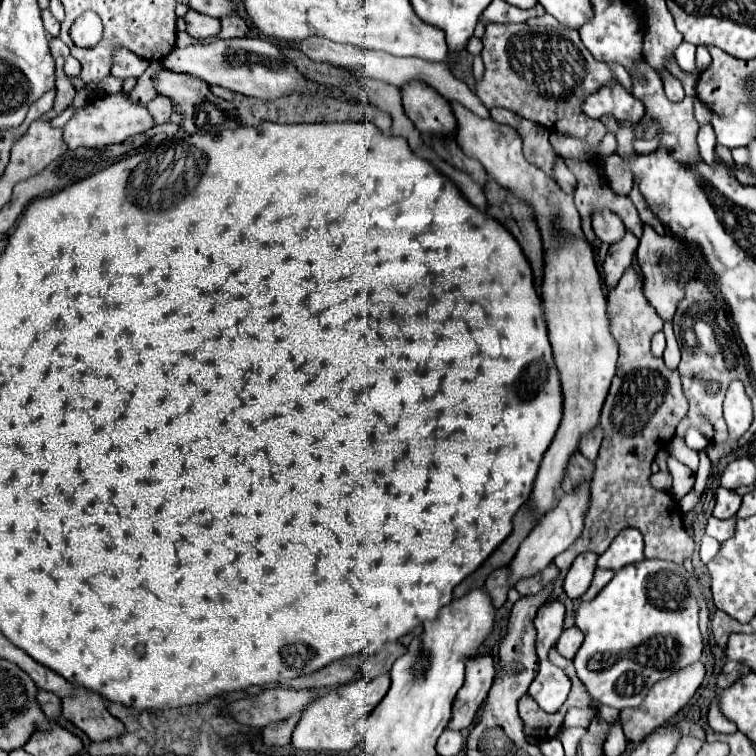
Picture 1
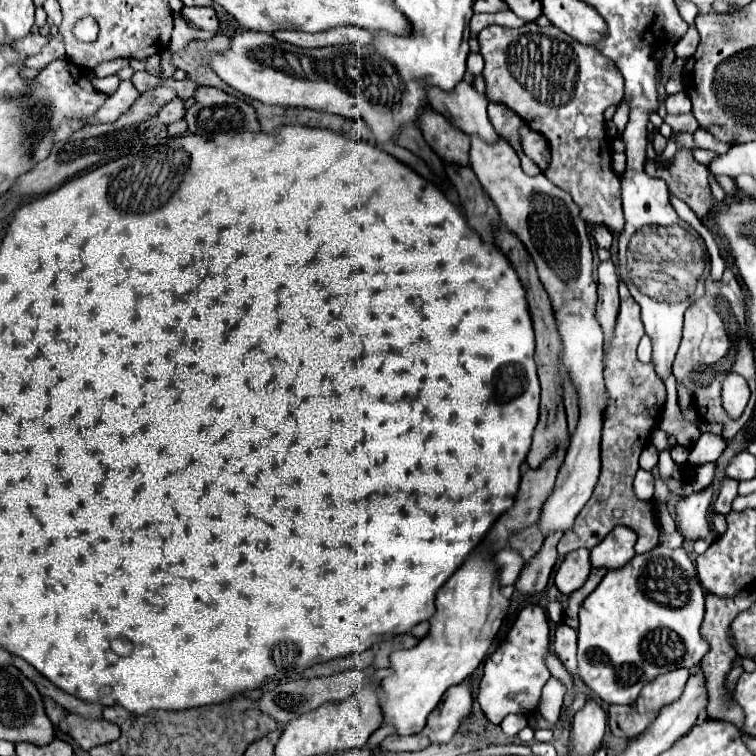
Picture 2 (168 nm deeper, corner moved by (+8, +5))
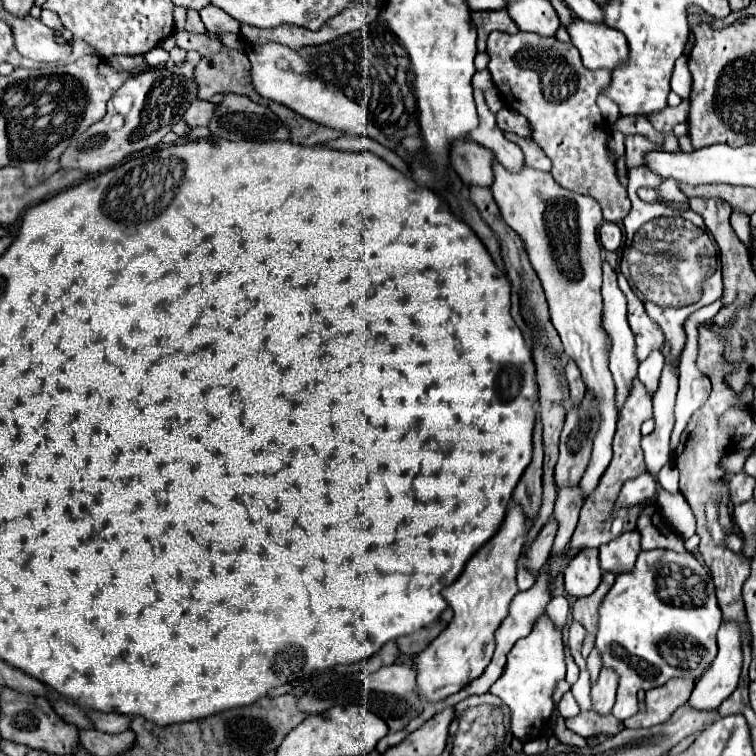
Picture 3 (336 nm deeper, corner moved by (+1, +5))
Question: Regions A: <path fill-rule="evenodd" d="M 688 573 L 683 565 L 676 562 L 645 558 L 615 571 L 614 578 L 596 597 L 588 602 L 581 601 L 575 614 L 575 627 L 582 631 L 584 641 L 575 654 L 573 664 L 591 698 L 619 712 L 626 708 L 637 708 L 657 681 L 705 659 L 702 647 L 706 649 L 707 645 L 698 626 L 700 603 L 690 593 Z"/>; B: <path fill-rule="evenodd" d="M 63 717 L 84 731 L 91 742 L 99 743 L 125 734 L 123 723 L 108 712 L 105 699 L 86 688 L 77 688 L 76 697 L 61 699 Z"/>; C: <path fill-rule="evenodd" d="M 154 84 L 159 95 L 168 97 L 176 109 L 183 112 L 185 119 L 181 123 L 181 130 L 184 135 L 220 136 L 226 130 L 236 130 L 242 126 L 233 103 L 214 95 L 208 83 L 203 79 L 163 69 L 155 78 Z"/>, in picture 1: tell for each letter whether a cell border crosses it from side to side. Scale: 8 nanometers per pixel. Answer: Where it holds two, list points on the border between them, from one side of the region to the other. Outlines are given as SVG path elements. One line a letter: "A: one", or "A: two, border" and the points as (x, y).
A: one
B: one
C: one

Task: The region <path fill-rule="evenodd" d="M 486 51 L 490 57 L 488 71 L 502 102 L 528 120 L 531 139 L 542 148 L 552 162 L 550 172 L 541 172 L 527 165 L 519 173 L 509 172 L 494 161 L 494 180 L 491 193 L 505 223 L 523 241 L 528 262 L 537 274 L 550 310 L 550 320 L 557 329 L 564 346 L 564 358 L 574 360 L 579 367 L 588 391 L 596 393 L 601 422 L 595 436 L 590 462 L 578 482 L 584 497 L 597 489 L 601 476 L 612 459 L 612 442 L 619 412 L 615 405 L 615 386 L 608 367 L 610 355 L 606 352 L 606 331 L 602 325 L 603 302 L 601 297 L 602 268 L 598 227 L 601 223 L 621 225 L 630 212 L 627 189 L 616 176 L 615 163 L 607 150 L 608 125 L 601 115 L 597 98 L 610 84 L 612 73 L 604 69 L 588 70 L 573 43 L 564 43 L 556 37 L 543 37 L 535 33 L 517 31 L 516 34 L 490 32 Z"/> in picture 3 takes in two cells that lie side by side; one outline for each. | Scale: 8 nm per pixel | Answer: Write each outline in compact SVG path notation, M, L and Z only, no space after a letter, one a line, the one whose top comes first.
M490 32L486 51L490 57L488 71L491 73L494 87L499 91L505 106L528 120L532 141L551 159L550 174L555 182L576 194L591 196L600 204L604 221L621 225L623 218L630 212L631 202L627 189L617 179L615 163L607 150L608 125L597 105L597 98L606 85L610 84L612 73L604 69L593 71L585 68L573 43L566 44L556 37L543 37L535 33Z
M499 162L493 164L494 180L491 193L501 211L505 223L514 230L523 241L528 262L537 274L545 293L550 310L550 320L557 329L564 346L564 358L574 360L579 367L588 391L596 393L601 422L595 436L590 462L578 482L584 497L597 489L601 476L612 459L612 442L616 432L619 412L615 405L615 386L608 367L610 355L606 352L606 331L602 325L603 302L601 297L602 268L601 248L598 241L598 227L604 222L602 210L597 200L591 196L582 196L562 188L555 182L550 172L541 172L527 165L519 173L509 172Z

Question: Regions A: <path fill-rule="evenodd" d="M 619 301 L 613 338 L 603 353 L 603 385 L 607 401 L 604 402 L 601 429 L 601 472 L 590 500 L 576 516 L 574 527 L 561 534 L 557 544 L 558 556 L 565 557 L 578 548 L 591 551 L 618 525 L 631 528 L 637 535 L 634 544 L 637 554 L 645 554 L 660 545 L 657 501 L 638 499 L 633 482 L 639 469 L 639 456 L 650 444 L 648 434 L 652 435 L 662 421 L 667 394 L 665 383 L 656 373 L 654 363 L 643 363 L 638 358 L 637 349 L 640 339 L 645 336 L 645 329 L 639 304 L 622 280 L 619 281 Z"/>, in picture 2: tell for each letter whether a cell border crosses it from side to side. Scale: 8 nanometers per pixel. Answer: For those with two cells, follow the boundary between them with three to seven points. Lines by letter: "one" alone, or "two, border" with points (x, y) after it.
A: one

